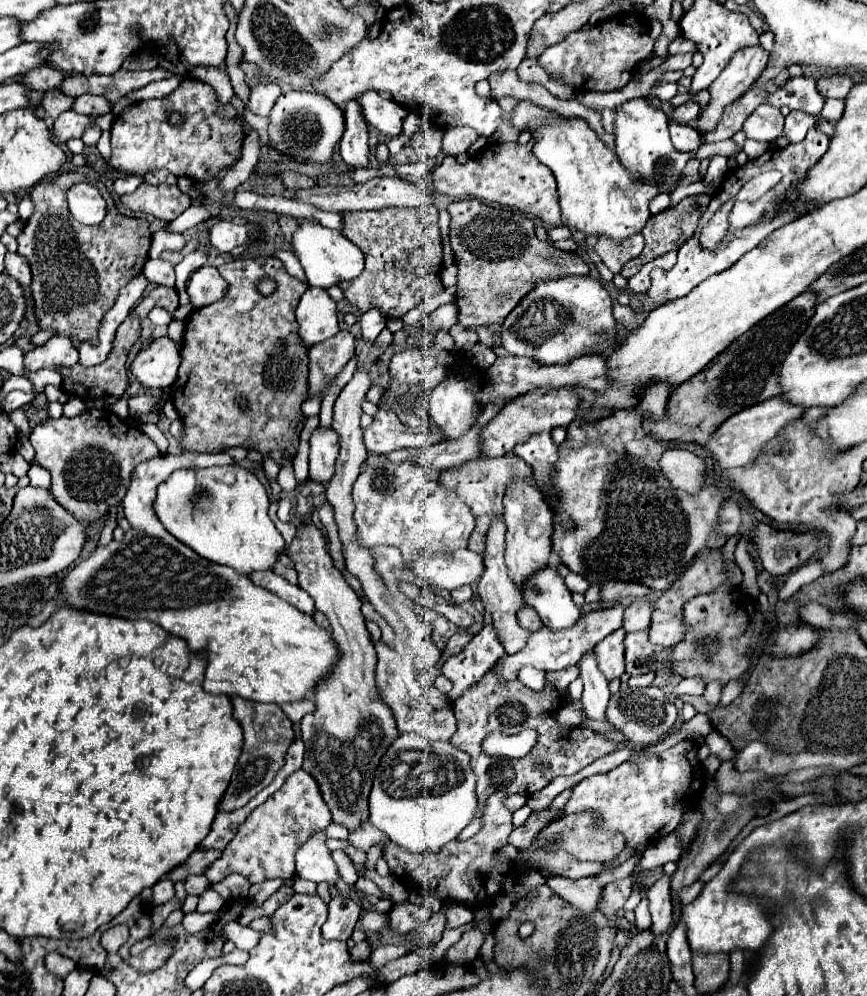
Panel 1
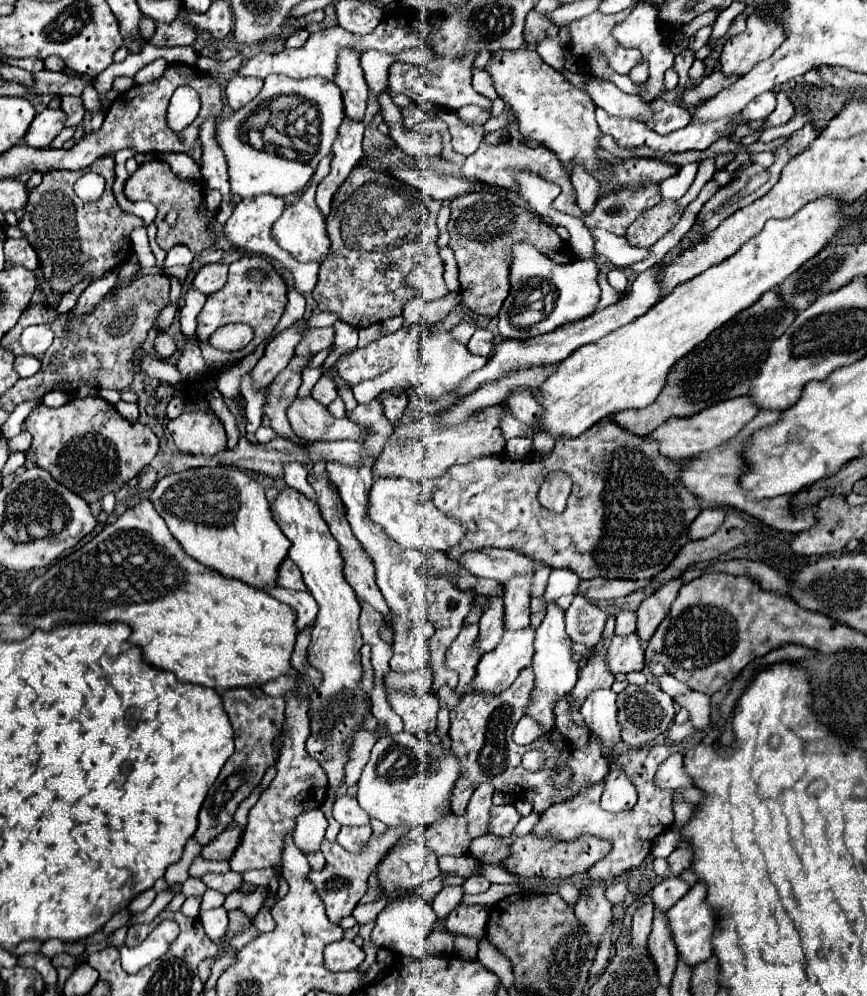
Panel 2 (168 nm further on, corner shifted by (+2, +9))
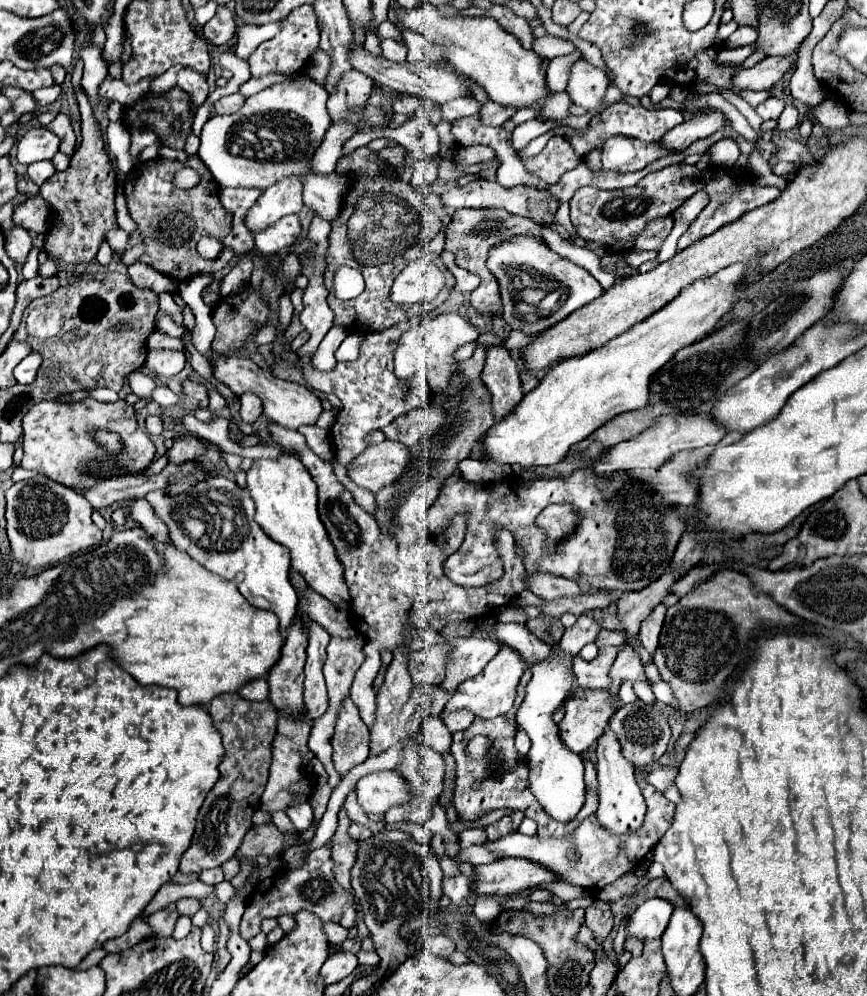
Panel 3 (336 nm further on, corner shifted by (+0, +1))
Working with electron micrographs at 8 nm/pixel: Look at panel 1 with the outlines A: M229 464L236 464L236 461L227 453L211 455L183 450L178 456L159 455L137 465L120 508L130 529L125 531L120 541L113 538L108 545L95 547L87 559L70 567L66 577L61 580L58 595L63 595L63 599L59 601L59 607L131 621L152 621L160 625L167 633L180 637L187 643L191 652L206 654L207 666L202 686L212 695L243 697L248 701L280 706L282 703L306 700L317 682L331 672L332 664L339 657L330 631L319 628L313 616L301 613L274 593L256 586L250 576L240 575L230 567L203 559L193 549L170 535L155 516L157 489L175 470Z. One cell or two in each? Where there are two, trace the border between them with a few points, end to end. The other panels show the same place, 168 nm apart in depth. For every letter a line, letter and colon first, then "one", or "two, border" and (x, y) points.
A: one

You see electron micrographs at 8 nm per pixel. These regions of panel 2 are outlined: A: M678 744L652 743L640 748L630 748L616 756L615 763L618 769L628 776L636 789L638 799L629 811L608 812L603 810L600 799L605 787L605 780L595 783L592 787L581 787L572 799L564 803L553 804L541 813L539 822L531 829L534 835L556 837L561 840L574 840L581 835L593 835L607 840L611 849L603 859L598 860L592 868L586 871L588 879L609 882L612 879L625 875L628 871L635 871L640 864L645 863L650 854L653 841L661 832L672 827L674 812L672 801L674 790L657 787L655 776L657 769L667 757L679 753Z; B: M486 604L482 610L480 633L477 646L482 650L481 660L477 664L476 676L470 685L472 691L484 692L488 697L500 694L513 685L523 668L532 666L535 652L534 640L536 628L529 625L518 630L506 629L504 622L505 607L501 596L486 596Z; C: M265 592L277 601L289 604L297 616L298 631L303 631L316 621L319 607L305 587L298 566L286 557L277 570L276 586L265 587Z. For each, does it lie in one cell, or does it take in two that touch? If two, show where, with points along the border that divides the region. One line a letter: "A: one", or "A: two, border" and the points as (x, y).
A: one
B: two, border (505, 628), (498, 643), (492, 649), (482, 653)
C: two, border (276, 585), (278, 584), (291, 590), (307, 591)

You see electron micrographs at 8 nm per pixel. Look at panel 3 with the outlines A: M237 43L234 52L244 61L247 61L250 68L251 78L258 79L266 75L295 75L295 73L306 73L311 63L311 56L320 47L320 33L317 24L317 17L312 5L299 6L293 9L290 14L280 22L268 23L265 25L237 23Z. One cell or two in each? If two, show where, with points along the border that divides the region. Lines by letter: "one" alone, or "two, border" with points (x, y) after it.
A: two, border (280, 22), (277, 31), (268, 39), (263, 40), (249, 54), (247, 60)

